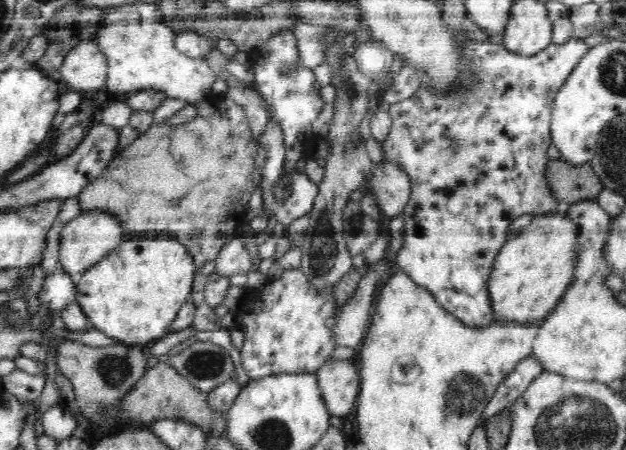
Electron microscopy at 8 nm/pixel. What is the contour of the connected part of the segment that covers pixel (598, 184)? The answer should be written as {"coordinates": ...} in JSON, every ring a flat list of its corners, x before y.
{"coordinates":[[562,158,547,163,545,180,564,207,582,200,597,200,605,188,589,162,575,165]]}

